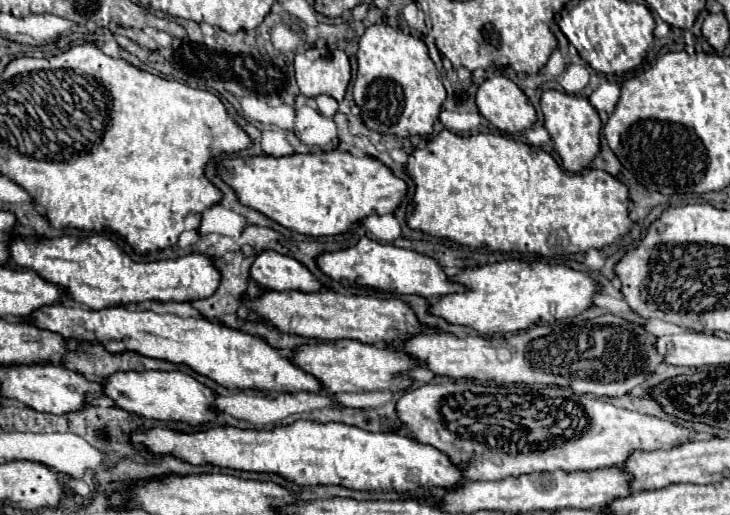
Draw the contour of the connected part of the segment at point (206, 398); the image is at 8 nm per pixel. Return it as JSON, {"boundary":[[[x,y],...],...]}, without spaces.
{"boundary":[[[128,372],[128,374],[112,374],[112,378],[104,380],[104,396],[114,402],[114,406],[134,412],[144,418],[154,420],[182,420],[192,426],[208,422],[216,416],[214,410],[214,392],[204,384],[196,382],[192,376],[184,372]]]}

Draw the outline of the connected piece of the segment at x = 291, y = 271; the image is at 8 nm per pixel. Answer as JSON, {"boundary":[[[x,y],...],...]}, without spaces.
{"boundary":[[[262,250],[256,254],[250,268],[250,278],[262,288],[278,292],[318,292],[322,288],[304,264],[274,250]]]}

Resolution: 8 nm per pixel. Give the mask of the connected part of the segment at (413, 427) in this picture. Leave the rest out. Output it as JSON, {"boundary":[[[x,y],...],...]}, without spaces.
{"boundary":[[[444,382],[424,384],[420,388],[404,392],[396,402],[396,414],[406,430],[414,434],[420,444],[430,444],[444,452],[456,466],[468,464],[464,470],[466,480],[500,480],[508,476],[520,476],[530,472],[552,472],[562,468],[572,470],[598,470],[606,466],[620,466],[626,462],[632,450],[668,450],[694,436],[692,430],[680,428],[668,420],[644,416],[618,408],[610,402],[574,394],[570,388],[530,388],[522,384],[498,386],[478,382]]]}

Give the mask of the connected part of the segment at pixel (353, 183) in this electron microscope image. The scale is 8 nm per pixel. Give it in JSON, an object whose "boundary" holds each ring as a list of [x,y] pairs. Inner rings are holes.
{"boundary":[[[310,152],[310,154],[290,154],[290,156],[250,156],[250,164],[242,156],[226,158],[220,162],[222,182],[228,184],[238,200],[262,212],[270,220],[278,222],[288,230],[296,230],[306,236],[334,236],[346,232],[352,224],[370,214],[388,214],[392,212],[402,196],[406,194],[406,182],[396,178],[390,168],[386,168],[380,160],[370,156],[352,156],[350,152]]]}

